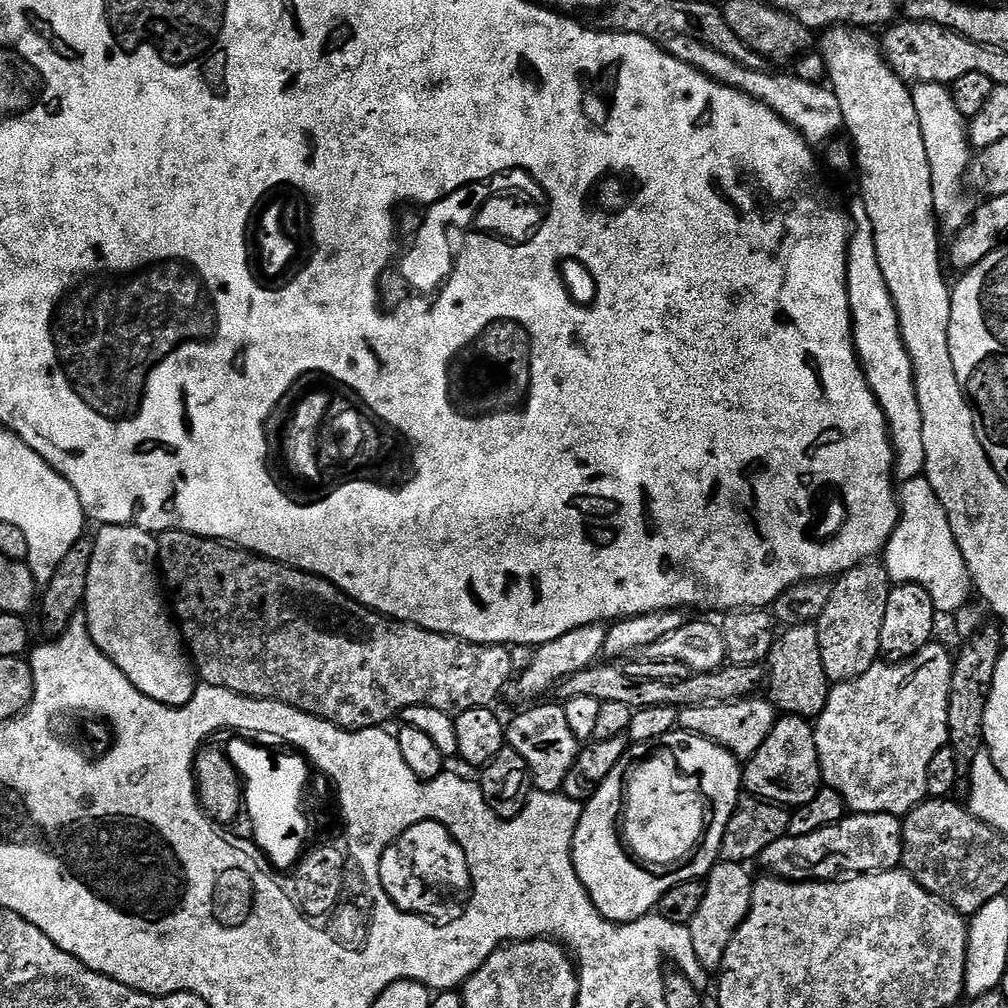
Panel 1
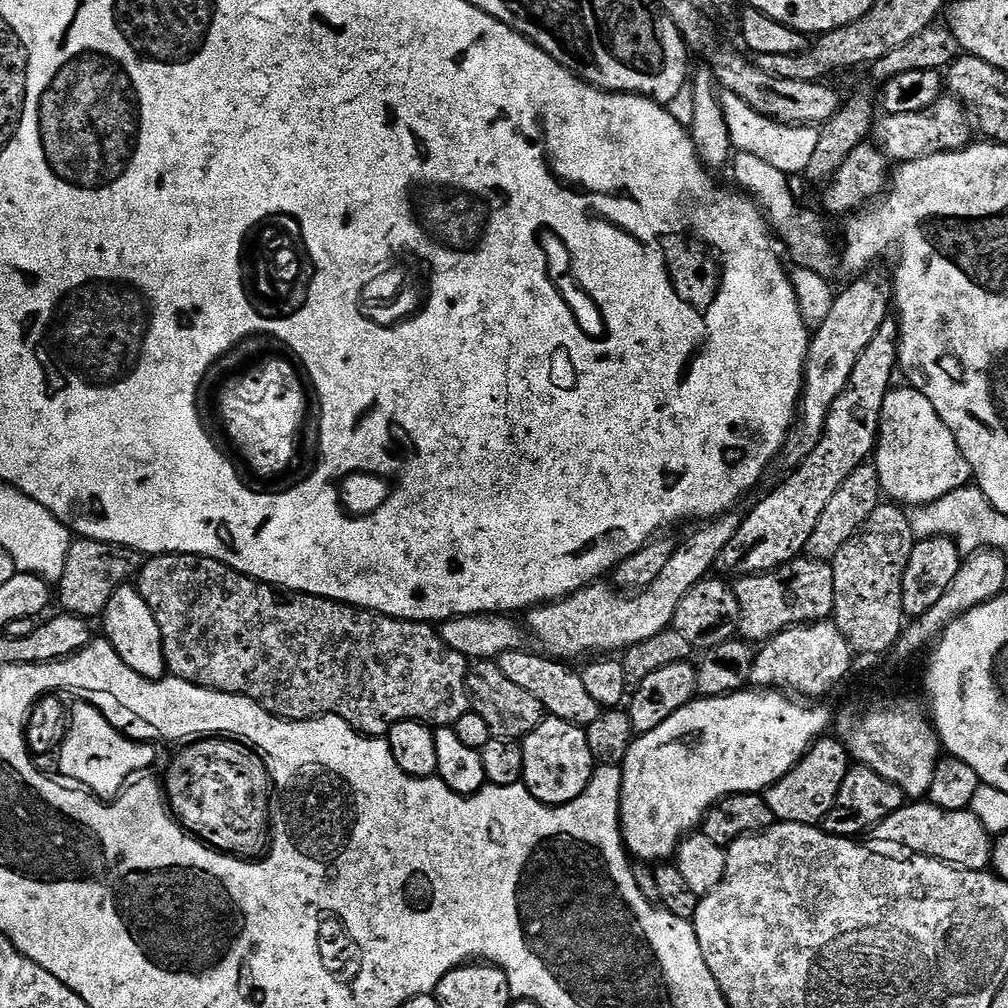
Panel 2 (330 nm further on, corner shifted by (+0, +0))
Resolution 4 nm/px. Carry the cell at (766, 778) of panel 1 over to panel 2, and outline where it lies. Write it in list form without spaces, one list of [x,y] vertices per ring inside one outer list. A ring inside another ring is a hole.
[[[821,738],[809,748],[808,753],[793,766],[780,781],[763,793],[773,817],[785,824],[819,825],[824,815],[834,806],[838,790],[842,790],[842,778],[846,778],[850,757],[839,739]]]

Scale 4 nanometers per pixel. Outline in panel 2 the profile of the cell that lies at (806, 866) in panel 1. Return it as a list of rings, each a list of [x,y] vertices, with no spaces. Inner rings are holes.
[[[908,802],[894,814],[890,814],[870,833],[880,844],[893,844],[905,848],[912,856],[928,856],[941,860],[953,868],[983,872],[992,858],[993,841],[990,834],[971,811],[943,812],[938,806],[927,802]]]

